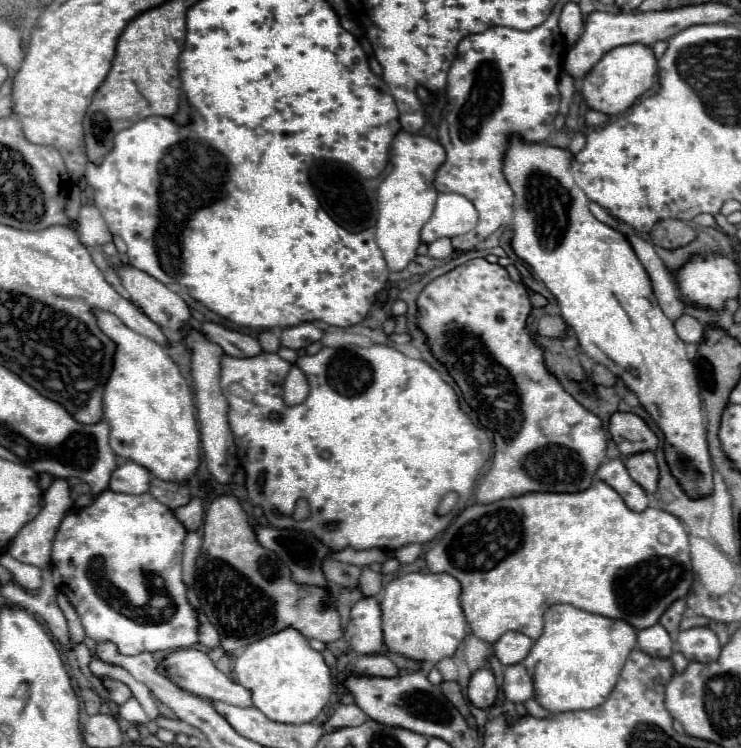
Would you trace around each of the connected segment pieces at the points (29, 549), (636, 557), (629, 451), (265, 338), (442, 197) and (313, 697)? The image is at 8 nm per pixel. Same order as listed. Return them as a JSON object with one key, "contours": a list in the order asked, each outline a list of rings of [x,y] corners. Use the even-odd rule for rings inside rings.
{"contours":[[[[52,480],[50,488],[44,492],[44,506],[40,510],[40,514],[28,522],[16,536],[14,540],[10,542],[8,546],[8,554],[24,564],[32,564],[32,566],[38,566],[38,568],[48,568],[50,564],[50,542],[54,540],[54,534],[66,514],[66,510],[70,510],[74,506],[74,502],[70,500],[70,490],[68,490],[68,484],[66,480]]],[[[596,482],[576,494],[524,494],[494,504],[466,508],[440,540],[426,552],[430,572],[446,572],[462,584],[462,606],[472,634],[494,644],[504,632],[520,630],[530,638],[542,634],[542,616],[552,604],[572,604],[580,610],[618,618],[636,630],[658,624],[666,608],[692,592],[694,572],[684,524],[666,510],[630,510],[606,482]]],[[[616,412],[610,418],[610,436],[616,442],[622,456],[632,456],[640,452],[654,452],[658,448],[656,434],[646,426],[646,422],[630,412]]],[[[270,330],[262,332],[262,334],[258,336],[258,340],[260,340],[260,346],[262,346],[264,352],[278,352],[280,346],[282,346],[278,334],[276,334],[276,332],[270,332]]],[[[456,192],[438,194],[434,214],[424,224],[420,236],[424,244],[430,244],[438,238],[454,238],[470,232],[478,224],[478,212],[474,204]]],[[[284,628],[246,646],[246,650],[236,656],[234,672],[236,680],[252,690],[254,706],[270,720],[284,724],[314,722],[334,690],[332,670],[324,662],[322,652],[314,650],[308,644],[308,638],[296,628]]]]}

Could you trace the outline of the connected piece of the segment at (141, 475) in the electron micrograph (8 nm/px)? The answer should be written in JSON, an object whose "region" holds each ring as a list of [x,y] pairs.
{"region":[[[126,462],[118,466],[110,476],[108,490],[126,494],[144,494],[150,488],[150,472],[136,462]]]}

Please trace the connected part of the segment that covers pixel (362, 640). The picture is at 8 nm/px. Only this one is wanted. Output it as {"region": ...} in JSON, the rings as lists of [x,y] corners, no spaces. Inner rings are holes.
{"region":[[[376,596],[360,598],[350,612],[348,632],[354,632],[350,644],[358,654],[374,654],[384,648],[382,642],[382,616]]]}

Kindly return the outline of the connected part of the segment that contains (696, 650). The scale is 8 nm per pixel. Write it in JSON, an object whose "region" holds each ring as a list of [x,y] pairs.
{"region":[[[694,626],[678,634],[678,652],[688,660],[714,662],[720,654],[718,636],[708,626]]]}

